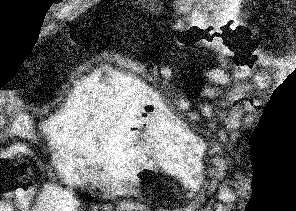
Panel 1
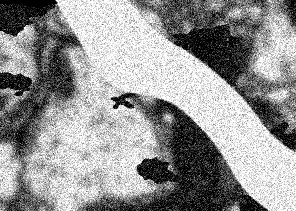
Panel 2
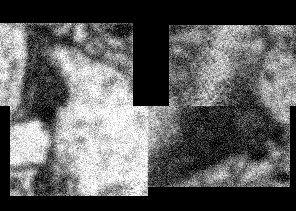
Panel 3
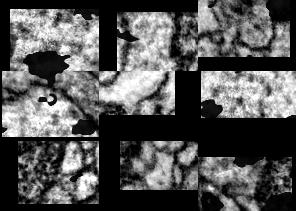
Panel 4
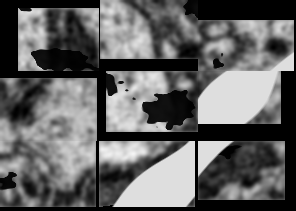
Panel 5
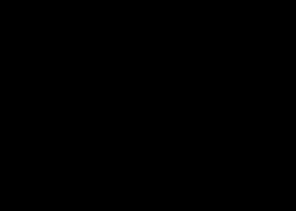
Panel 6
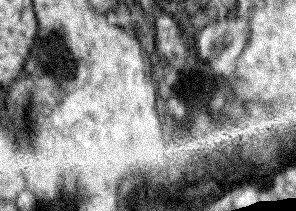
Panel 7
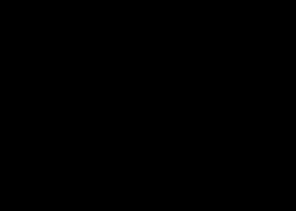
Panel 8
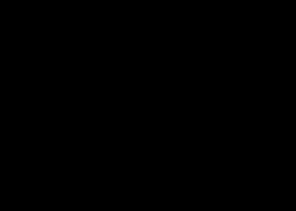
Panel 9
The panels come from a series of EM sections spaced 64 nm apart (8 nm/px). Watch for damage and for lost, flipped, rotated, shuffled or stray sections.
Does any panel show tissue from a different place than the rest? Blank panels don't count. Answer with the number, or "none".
4

